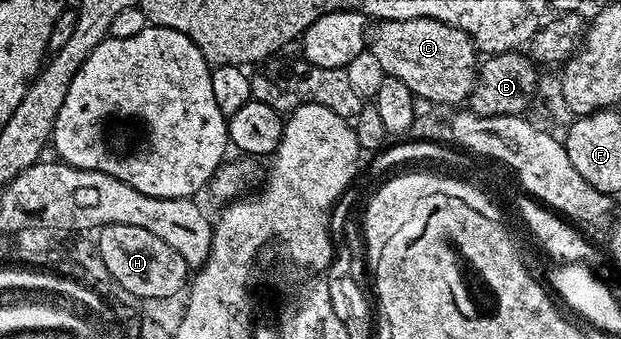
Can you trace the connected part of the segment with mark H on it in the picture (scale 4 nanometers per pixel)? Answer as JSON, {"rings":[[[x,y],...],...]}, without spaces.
{"rings":[[[112,224],[97,231],[96,243],[108,271],[123,290],[135,294],[139,299],[170,298],[187,289],[188,267],[184,256],[180,256],[176,248],[164,244],[160,236],[152,236],[152,232],[136,228],[132,224]]]}

